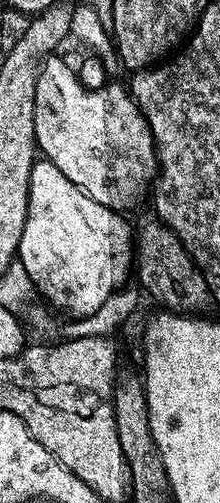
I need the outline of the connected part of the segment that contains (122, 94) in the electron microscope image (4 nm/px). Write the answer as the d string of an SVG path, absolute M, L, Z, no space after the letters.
M50 54L44 57L35 82L35 138L40 155L55 162L55 166L59 166L59 170L79 186L79 190L95 198L95 202L124 213L125 208L135 207L144 196L146 199L159 168L149 124L124 83L107 82L99 90L87 90L76 71L72 67L69 69L68 62L57 56Z

